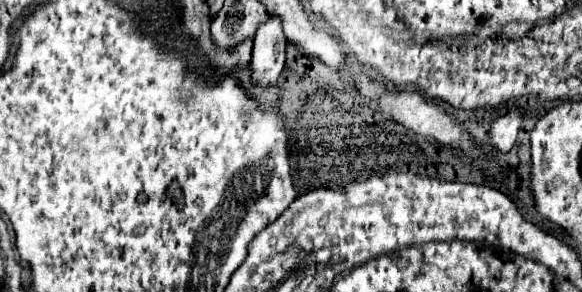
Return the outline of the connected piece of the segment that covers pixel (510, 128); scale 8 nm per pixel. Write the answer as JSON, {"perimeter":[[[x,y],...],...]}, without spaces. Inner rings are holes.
{"perimeter":[[[510,113],[510,115],[498,117],[490,127],[492,147],[496,147],[500,153],[508,153],[520,131],[520,121],[522,121],[522,113]]]}

